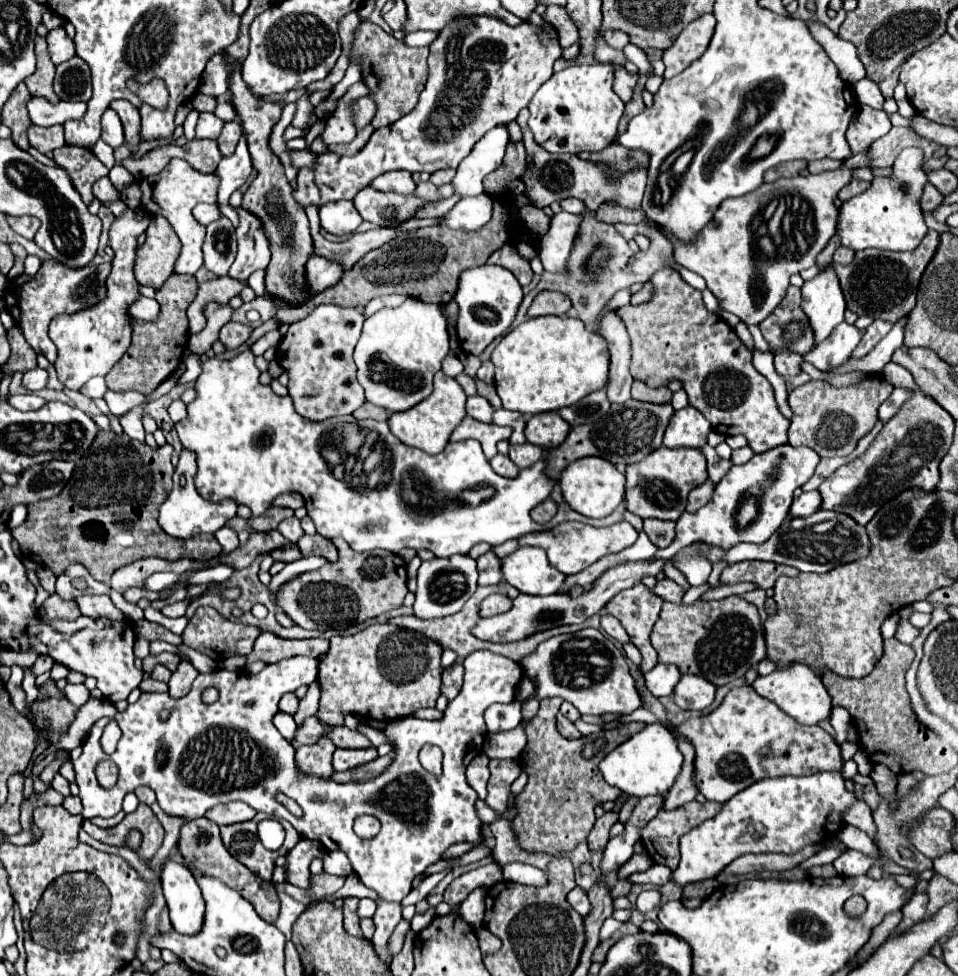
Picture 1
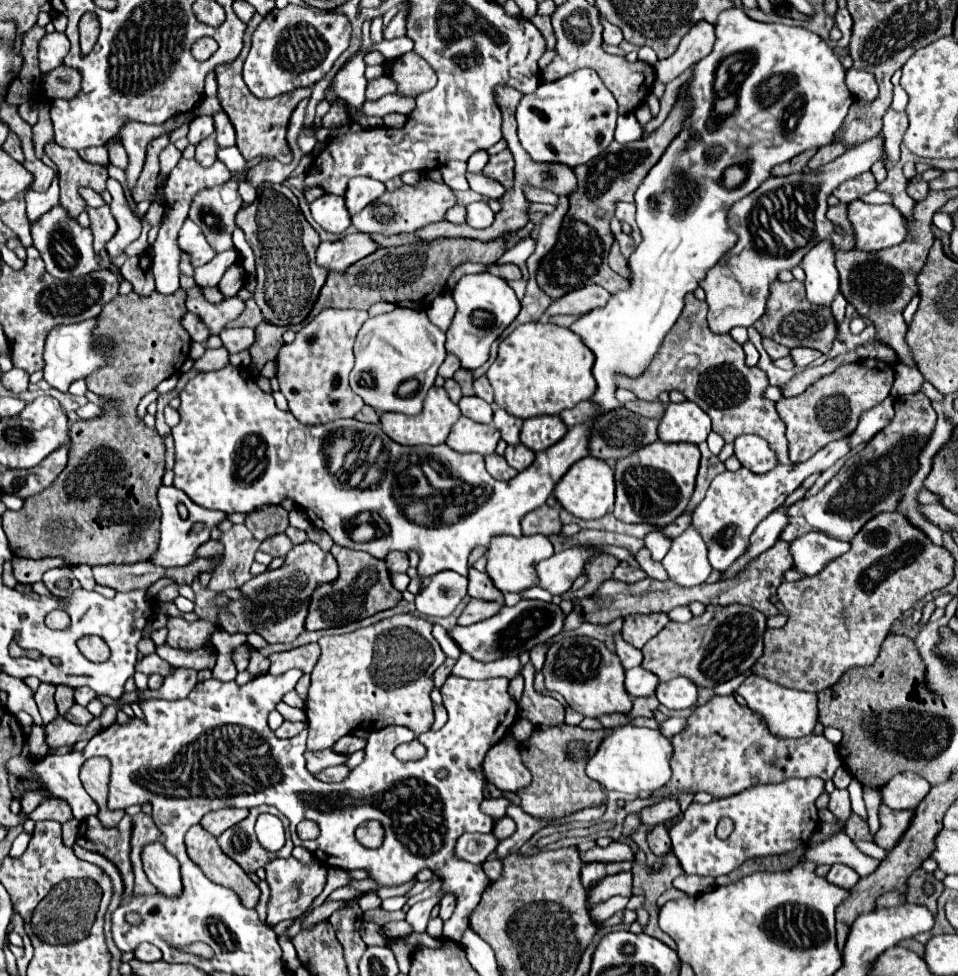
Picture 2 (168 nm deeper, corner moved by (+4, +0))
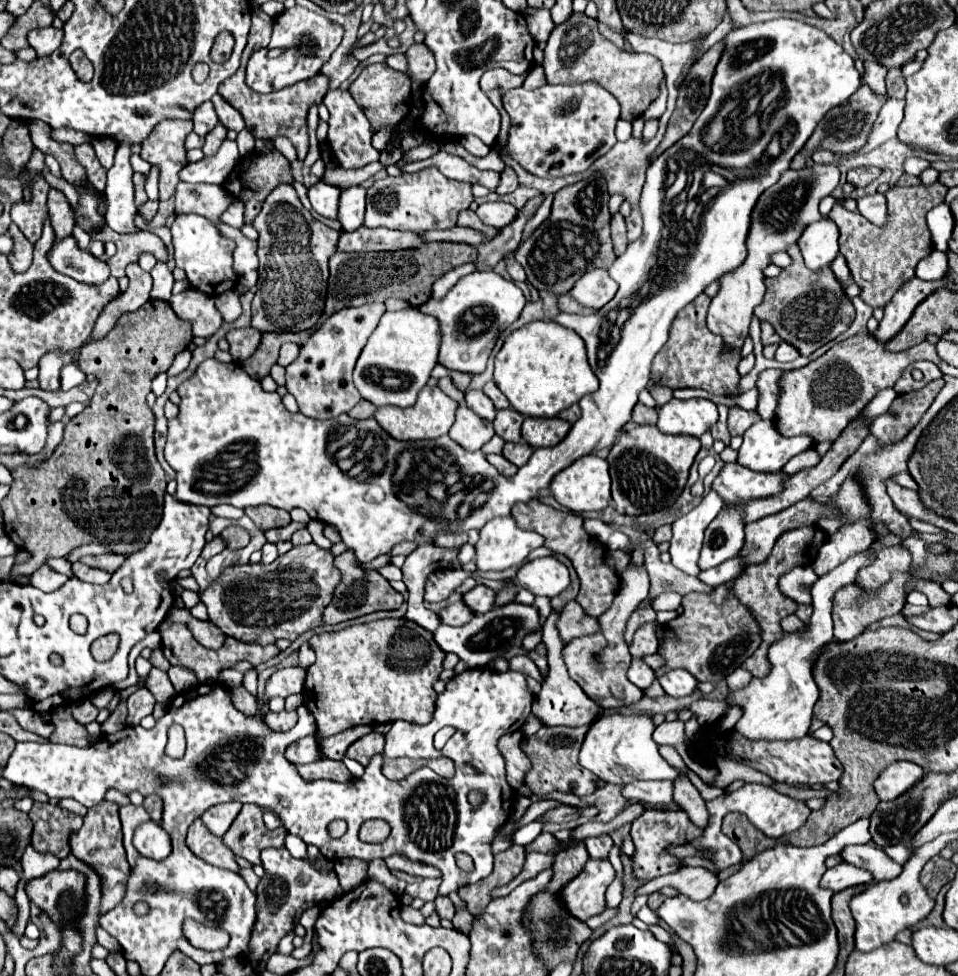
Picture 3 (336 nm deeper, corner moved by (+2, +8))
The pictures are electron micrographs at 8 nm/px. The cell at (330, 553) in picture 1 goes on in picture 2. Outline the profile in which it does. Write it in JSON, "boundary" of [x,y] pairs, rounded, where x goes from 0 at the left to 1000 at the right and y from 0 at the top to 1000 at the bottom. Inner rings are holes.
{"boundary":[[[319,554],[305,560],[292,583],[276,585],[251,601],[253,614],[242,614],[236,622],[228,624],[228,640],[244,649],[269,649],[280,659],[303,659],[317,647],[317,636],[322,630],[322,620],[326,608],[353,591],[353,579],[347,567],[338,567],[330,556]]]}

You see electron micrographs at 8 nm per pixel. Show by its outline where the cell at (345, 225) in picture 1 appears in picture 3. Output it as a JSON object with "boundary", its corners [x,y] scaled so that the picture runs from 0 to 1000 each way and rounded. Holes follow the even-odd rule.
{"boundary":[[[332,185],[322,194],[322,204],[326,208],[326,214],[340,222],[340,224],[351,224],[353,220],[353,204],[355,204],[355,194],[342,188]]]}

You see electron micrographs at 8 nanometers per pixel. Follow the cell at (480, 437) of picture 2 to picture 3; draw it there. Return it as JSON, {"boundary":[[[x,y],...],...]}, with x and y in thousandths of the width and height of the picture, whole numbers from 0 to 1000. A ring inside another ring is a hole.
{"boundary":[[[480,415],[476,421],[476,433],[470,440],[470,448],[489,462],[503,460],[516,446],[514,431],[507,431],[493,423],[486,415]]]}

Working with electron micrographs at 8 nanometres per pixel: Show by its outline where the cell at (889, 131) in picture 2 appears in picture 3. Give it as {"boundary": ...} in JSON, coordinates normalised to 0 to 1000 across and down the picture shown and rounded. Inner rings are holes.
{"boundary":[[[929,71],[927,73],[927,77],[925,77],[925,97],[944,101],[946,85],[944,85],[944,79],[939,77],[939,71]]]}

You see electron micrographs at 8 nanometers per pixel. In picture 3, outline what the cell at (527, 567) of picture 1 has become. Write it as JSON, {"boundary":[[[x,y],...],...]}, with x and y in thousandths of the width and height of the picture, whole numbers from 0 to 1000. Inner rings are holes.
{"boundary":[[[518,530],[501,542],[501,552],[497,556],[497,579],[501,585],[526,585],[530,581],[541,581],[551,573],[551,569],[559,560],[566,558],[568,558],[568,550],[564,546],[543,542],[537,530]]]}

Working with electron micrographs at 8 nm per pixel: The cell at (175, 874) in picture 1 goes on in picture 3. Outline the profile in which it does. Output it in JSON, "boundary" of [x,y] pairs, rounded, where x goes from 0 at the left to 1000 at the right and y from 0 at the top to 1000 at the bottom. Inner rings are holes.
{"boundary":[[[161,841],[148,843],[140,853],[140,868],[146,876],[157,878],[161,882],[169,882],[180,874],[180,864],[175,853]]]}

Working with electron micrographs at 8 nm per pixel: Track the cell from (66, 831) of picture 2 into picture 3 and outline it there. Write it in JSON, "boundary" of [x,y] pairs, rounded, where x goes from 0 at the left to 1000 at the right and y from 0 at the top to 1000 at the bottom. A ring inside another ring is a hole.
{"boundary":[[[35,823],[31,829],[35,843],[33,868],[40,874],[54,874],[67,880],[73,874],[73,856],[86,847],[86,837],[54,823]]]}

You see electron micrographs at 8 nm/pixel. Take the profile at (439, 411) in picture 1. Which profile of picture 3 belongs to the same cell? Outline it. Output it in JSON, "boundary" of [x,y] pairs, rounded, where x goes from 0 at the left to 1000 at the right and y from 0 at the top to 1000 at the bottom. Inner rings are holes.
{"boundary":[[[445,394],[438,405],[436,405],[436,411],[434,415],[430,417],[411,417],[411,415],[403,415],[403,417],[397,417],[390,425],[390,429],[397,433],[397,438],[407,444],[411,450],[418,450],[418,452],[436,452],[436,450],[453,450],[453,448],[459,448],[459,446],[466,446],[474,433],[474,423],[478,419],[478,413],[476,411],[470,411],[470,407],[466,407],[466,403],[461,403],[461,399],[457,397],[449,397]]]}

